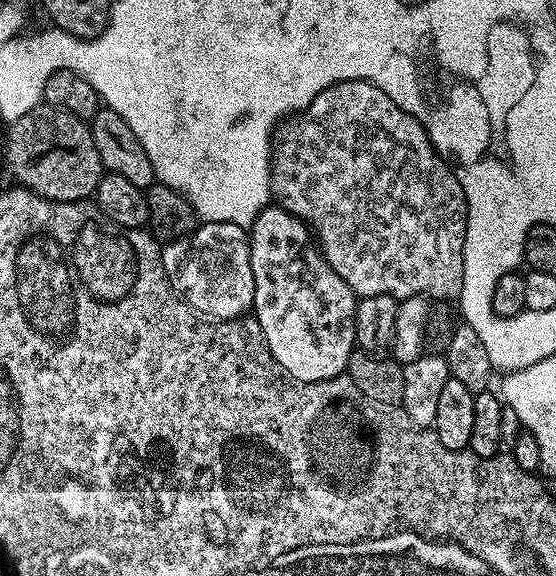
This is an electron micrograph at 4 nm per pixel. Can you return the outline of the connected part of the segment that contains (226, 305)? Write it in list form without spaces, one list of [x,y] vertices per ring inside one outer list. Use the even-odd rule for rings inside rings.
[[[203,221],[189,238],[191,250],[187,258],[176,269],[170,270],[171,288],[195,310],[207,319],[231,321],[242,317],[255,304],[255,288],[253,287],[253,267],[251,266],[251,242],[247,229],[237,227],[233,223],[220,221]]]

